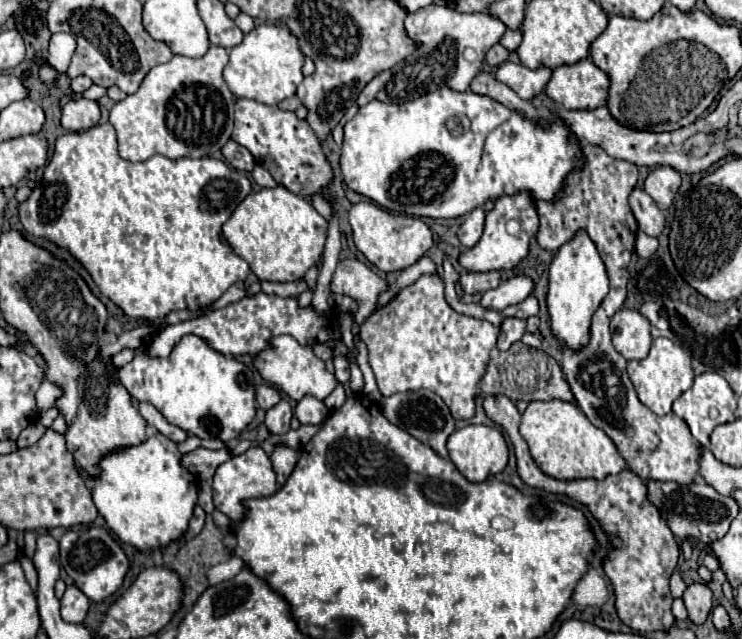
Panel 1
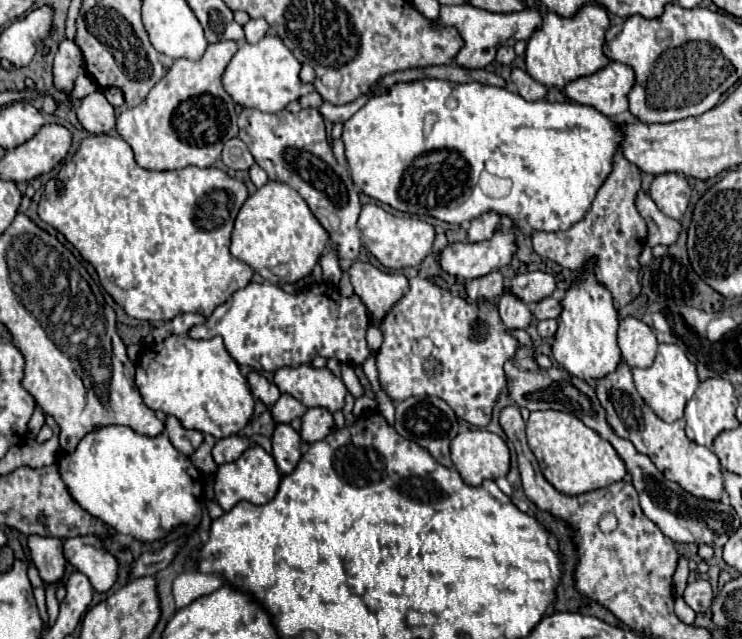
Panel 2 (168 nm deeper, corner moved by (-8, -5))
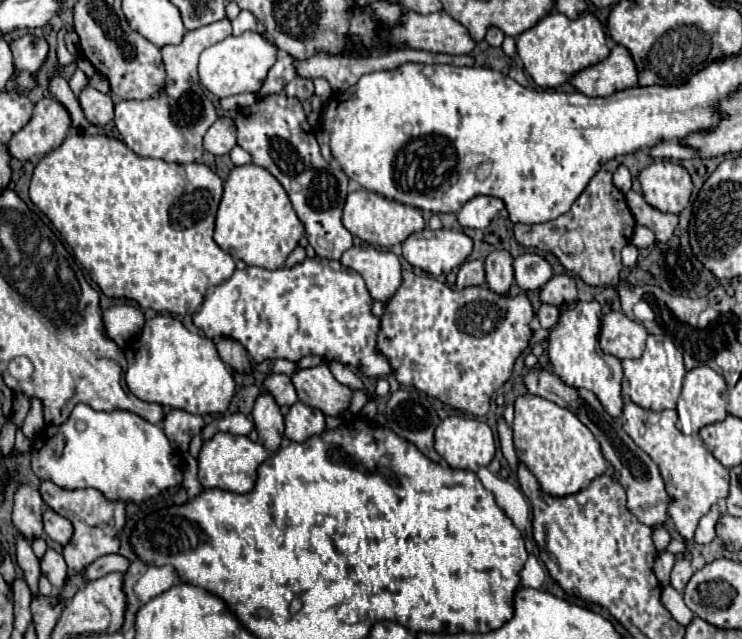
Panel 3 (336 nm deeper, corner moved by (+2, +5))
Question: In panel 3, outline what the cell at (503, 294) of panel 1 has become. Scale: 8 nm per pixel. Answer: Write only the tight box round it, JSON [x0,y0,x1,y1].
[513,254,553,290]

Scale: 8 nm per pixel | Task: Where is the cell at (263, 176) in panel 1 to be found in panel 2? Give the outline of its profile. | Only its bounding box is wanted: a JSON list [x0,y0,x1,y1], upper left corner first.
[249,164,269,188]

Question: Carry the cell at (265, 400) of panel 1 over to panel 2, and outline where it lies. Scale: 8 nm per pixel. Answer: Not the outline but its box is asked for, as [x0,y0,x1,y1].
[247,370,279,406]

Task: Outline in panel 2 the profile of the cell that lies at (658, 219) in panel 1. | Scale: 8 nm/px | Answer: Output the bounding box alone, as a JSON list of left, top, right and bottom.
[637,190,681,246]

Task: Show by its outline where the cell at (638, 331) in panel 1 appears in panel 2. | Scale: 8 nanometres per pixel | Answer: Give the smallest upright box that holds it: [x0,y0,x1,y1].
[617,318,657,368]

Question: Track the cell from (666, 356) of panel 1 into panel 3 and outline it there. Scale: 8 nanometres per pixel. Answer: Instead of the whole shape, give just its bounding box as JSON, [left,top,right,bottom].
[623,334,685,412]

